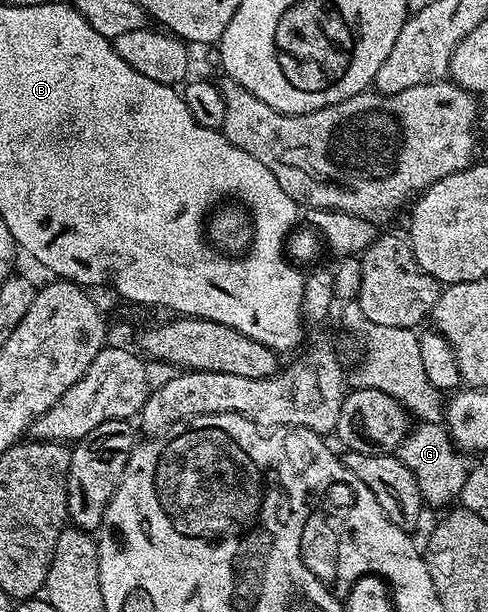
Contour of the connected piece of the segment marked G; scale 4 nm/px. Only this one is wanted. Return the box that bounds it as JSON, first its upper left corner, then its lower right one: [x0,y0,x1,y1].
[396,423,468,505]

